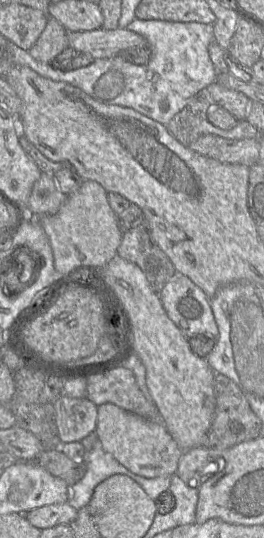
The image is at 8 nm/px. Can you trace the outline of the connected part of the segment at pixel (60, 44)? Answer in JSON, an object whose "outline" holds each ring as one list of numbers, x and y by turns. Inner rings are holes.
{"outline":[[49,16,43,32,28,52,37,61,50,64,68,47,68,34,57,19]]}

